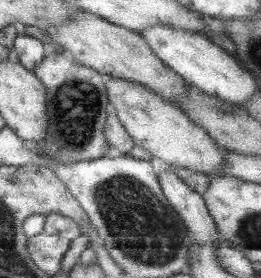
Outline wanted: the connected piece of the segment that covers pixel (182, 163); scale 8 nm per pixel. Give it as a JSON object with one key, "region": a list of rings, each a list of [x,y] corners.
{"region":[[[111,78],[106,90],[127,134],[137,146],[151,152],[152,157],[163,159],[170,167],[191,169],[209,177],[225,174],[224,151],[213,142],[203,127],[189,119],[178,104],[168,102],[147,86],[131,80]]]}

